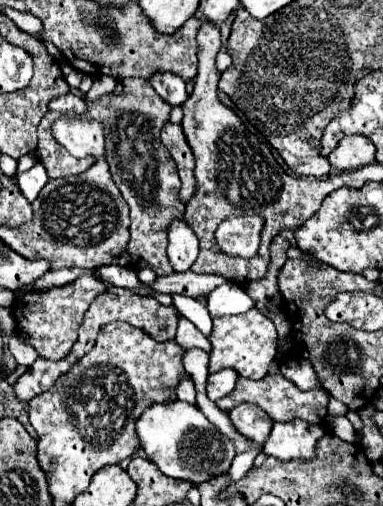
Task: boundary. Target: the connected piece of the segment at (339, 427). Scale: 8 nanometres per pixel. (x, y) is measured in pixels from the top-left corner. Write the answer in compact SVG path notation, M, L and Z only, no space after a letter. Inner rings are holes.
M335 415L331 419L331 425L333 425L333 433L337 437L341 437L343 441L351 441L351 443L355 441L355 429L353 429L351 421L345 415Z

